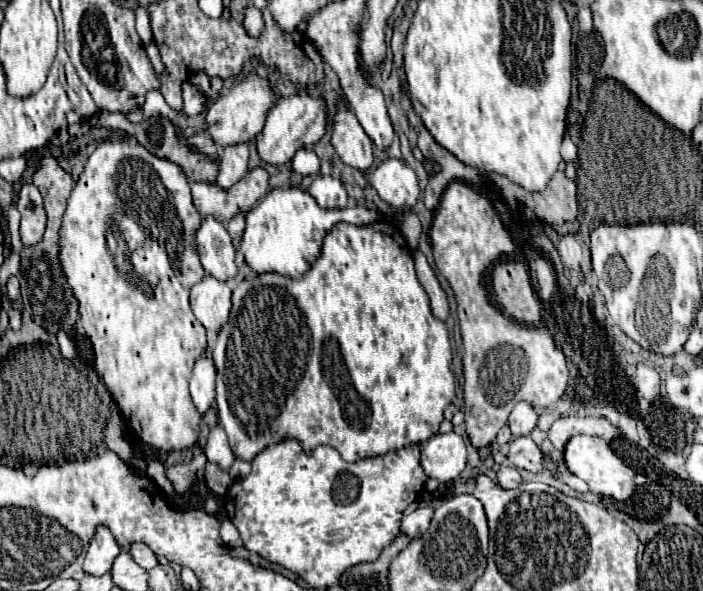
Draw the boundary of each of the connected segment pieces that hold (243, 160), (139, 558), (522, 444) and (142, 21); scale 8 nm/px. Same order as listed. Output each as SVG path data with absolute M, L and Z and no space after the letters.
M230 145L222 149L220 155L220 173L218 173L218 185L220 187L232 187L240 177L242 171L248 167L248 145Z
M132 543L128 551L130 551L132 559L134 559L140 567L144 567L144 569L152 569L154 565L158 565L156 555L154 555L154 553L150 551L150 547L146 547L144 543Z
M516 437L514 441L510 441L508 461L518 469L526 469L532 473L542 473L546 469L546 455L530 437Z
M136 7L136 29L142 37L144 43L152 41L152 33L150 33L150 25L148 25L148 13L146 7Z

